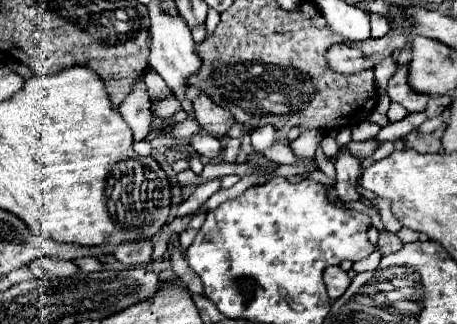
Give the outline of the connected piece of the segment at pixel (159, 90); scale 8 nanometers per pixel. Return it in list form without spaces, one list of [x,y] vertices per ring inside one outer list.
[[[147,70],[147,72],[145,72],[145,84],[147,84],[147,88],[149,88],[151,100],[157,100],[157,98],[165,98],[165,96],[167,96],[165,80],[163,80],[155,70]]]

